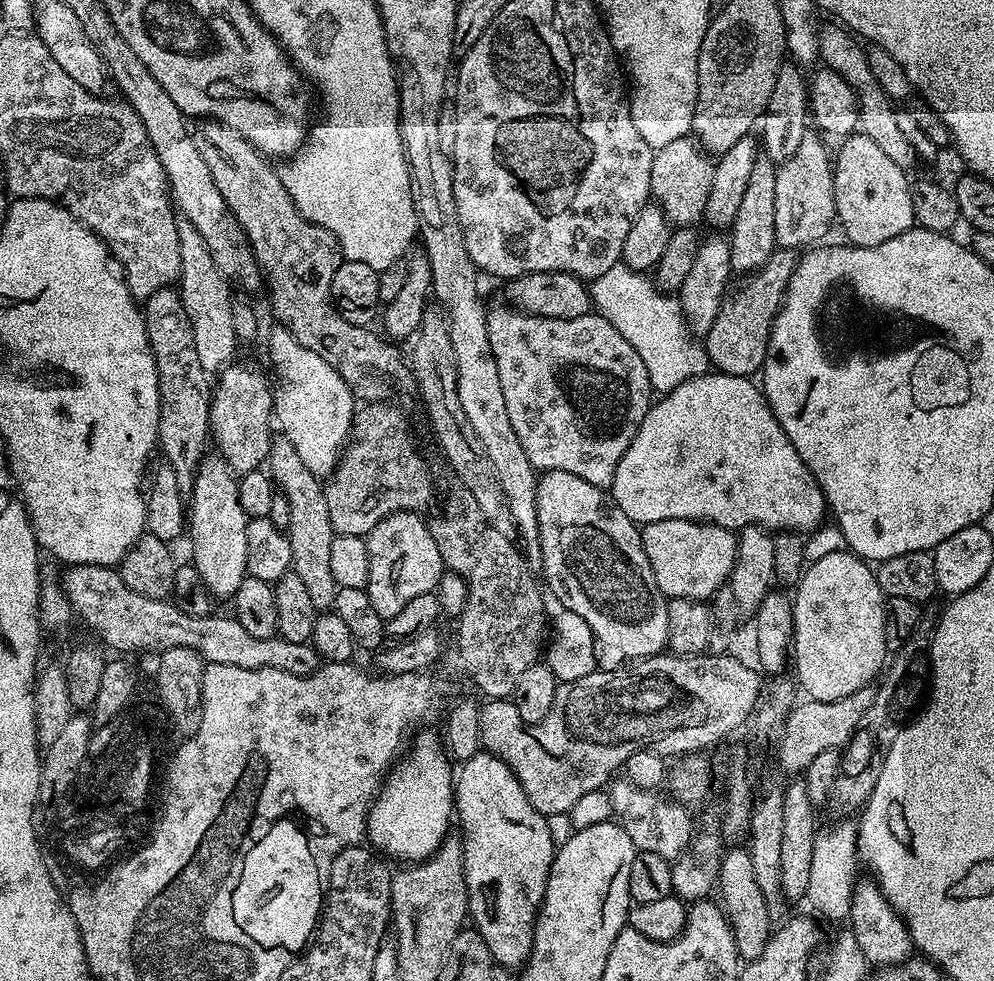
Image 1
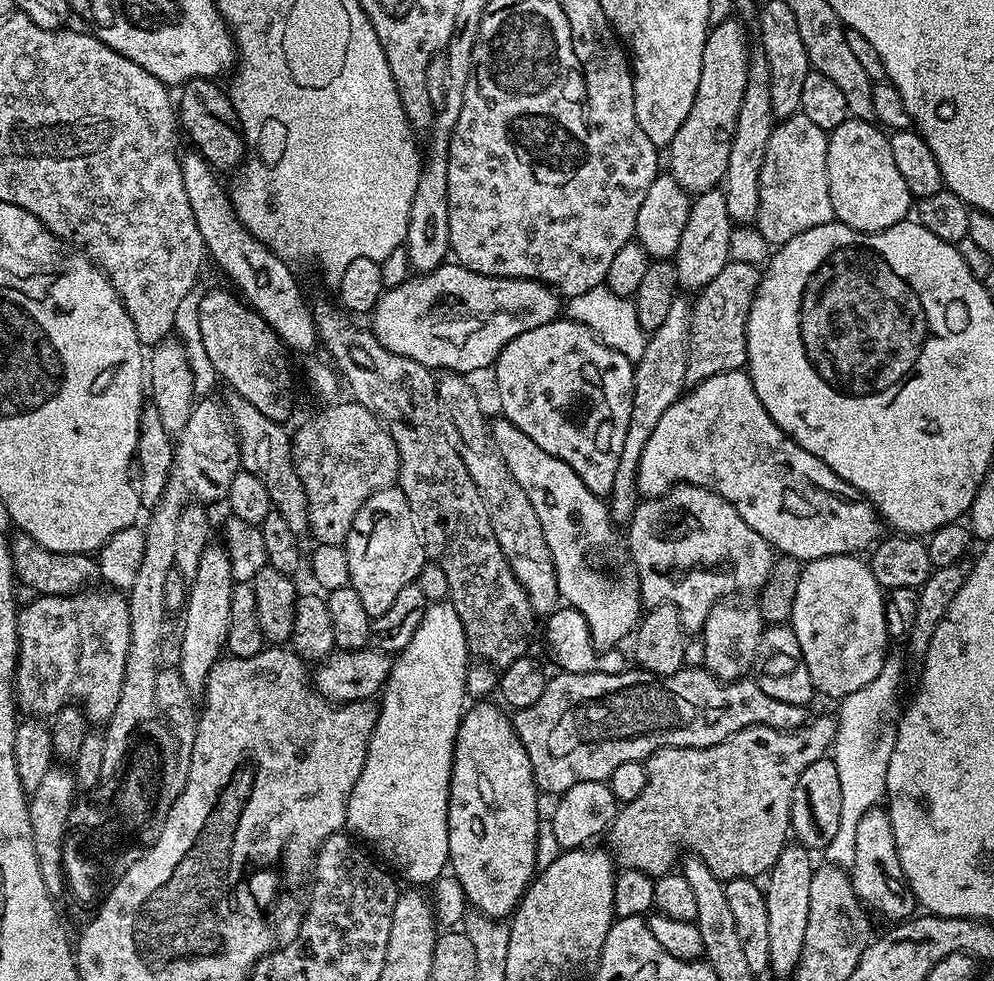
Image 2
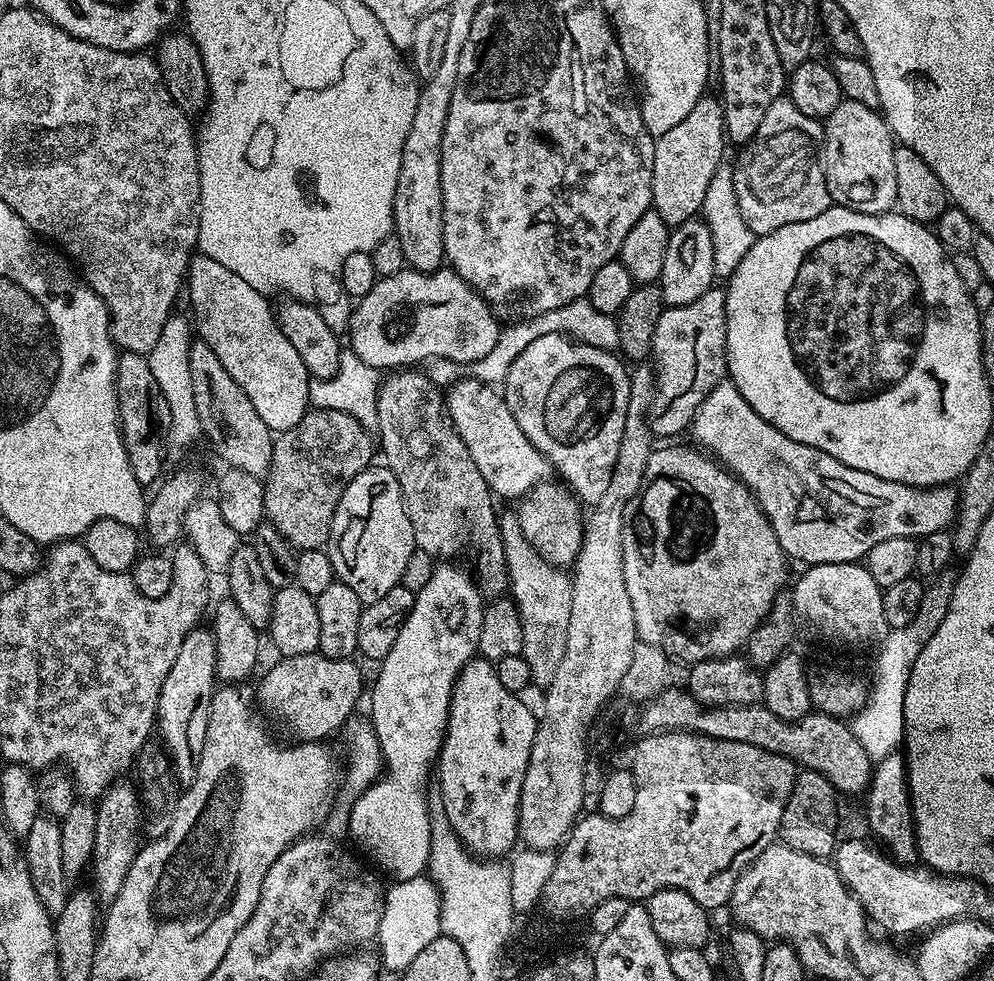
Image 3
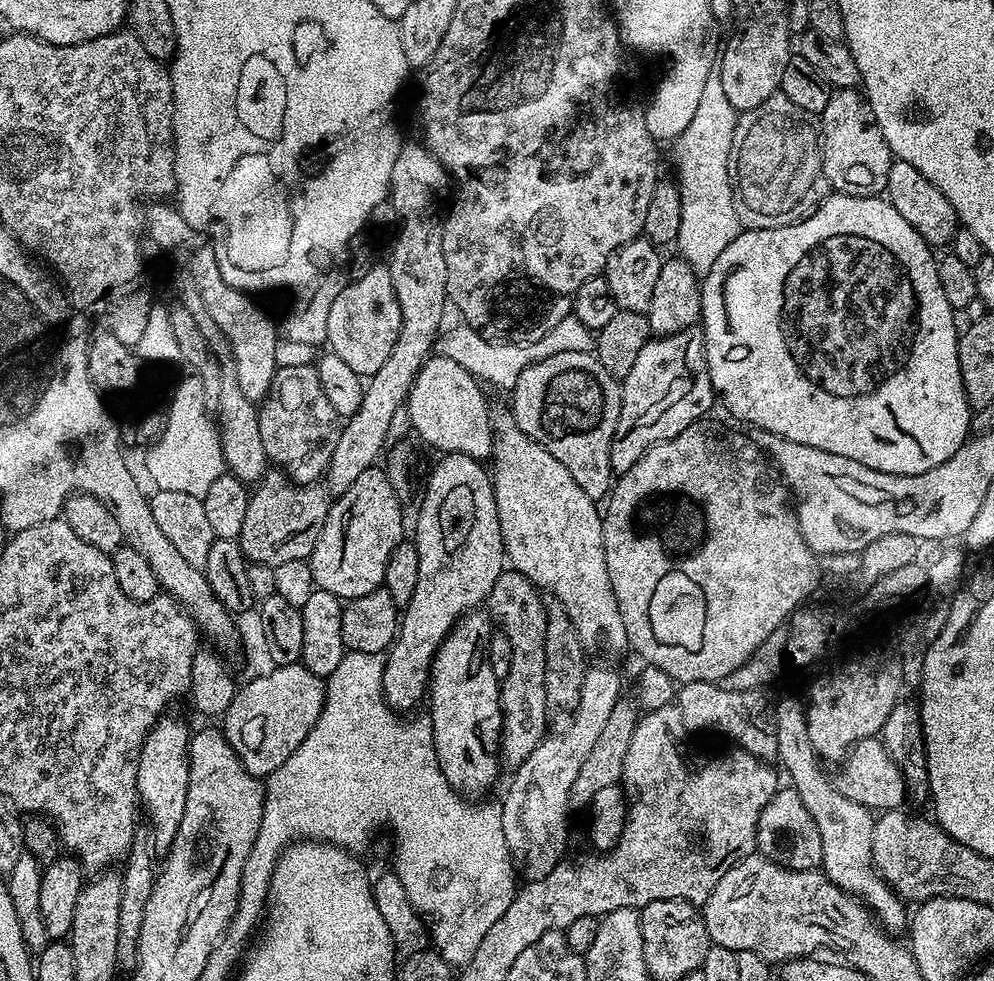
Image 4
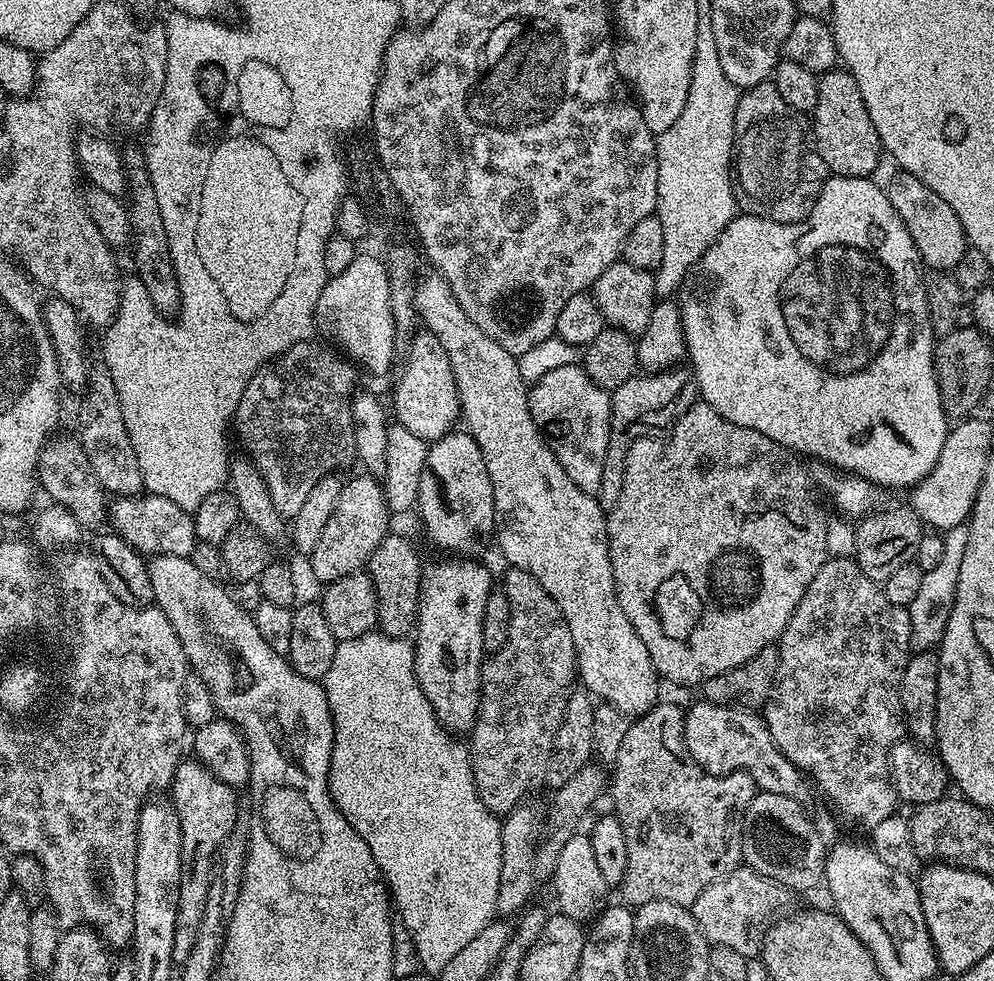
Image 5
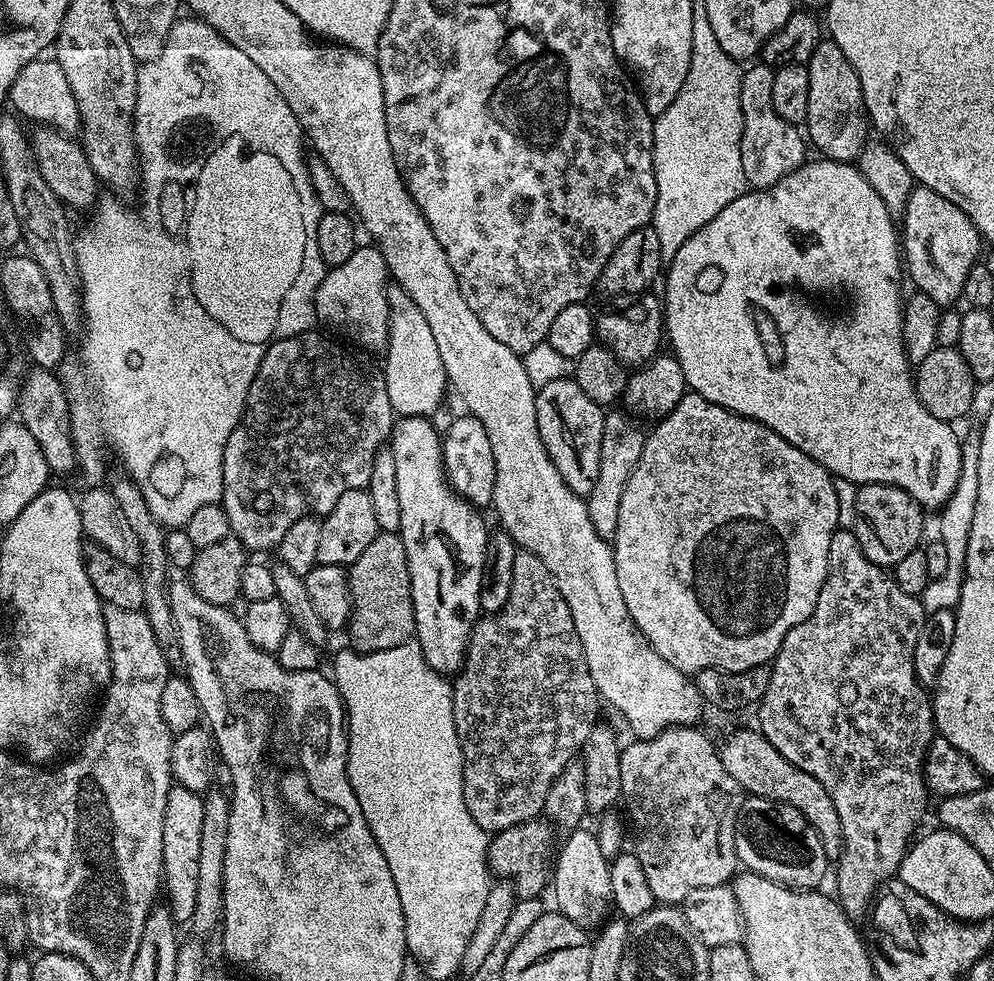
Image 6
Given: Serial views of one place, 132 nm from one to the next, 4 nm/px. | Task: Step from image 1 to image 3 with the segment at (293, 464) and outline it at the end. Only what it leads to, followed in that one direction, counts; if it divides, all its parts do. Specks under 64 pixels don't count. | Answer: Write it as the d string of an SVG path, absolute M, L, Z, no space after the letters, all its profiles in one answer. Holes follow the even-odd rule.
M199 338L193 339L190 346L190 390L194 390L194 410L198 410L203 435L216 447L217 454L225 460L223 463L229 468L246 470L246 474L267 477L274 434L258 418L258 410L246 398L242 386L226 374L226 366L218 362L218 354Z

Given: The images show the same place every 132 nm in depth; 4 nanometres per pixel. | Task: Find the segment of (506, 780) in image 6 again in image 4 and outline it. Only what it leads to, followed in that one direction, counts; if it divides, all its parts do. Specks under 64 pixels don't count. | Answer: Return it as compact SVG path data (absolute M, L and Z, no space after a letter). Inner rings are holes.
M506 570L494 582L486 601L487 611L493 621L498 625L499 631L505 632L510 638L512 657L510 658L510 674L500 681L500 709L504 715L504 729L500 731L499 757L509 769L514 770L534 751L534 746L542 742L548 728L548 711L550 705L546 694L546 622L548 621L548 610L546 600L541 589L537 588L521 572Z

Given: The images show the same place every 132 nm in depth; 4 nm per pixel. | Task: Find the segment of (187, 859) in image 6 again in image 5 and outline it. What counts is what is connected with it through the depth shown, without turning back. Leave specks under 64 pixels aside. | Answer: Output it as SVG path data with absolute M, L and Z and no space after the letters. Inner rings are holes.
M185 758L180 761L170 785L170 803L175 808L182 826L182 842L185 849L190 850L190 867L186 872L184 887L180 890L180 909L174 934L172 959L182 962L194 950L196 932L200 929L204 914L204 903L208 901L210 885L208 879L214 876L214 862L223 849L225 840L234 830L238 822L236 816L237 789L222 782L209 768L205 768L195 758Z

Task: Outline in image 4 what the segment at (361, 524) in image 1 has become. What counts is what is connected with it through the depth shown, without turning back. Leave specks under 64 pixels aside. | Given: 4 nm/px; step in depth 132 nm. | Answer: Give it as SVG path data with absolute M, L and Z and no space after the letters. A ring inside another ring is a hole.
M268 470L259 483L251 489L248 505L246 506L246 519L242 522L242 534L238 537L244 556L253 564L265 564L272 569L276 568L282 562L294 562L295 560L307 560L311 556L314 546L318 542L318 534L322 534L322 526L328 517L330 507L330 493L323 483L317 482L313 484L296 484L283 470Z

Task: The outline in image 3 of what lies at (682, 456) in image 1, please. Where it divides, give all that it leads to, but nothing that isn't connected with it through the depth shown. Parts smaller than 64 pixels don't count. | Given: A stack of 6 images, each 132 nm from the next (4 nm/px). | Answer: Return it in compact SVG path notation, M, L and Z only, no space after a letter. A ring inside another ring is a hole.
M727 378L714 385L710 390L710 394L702 402L702 406L698 406L698 410L694 414L690 425L691 432L693 438L697 440L695 443L705 453L715 457L723 467L727 468L733 476L739 478L750 489L752 495L759 502L761 510L766 514L766 518L770 522L770 526L774 530L774 534L778 538L785 556L793 561L801 560L801 565L804 566L813 564L851 564L867 557L870 549L878 546L878 542L886 542L886 538L894 538L895 536L910 536L913 538L929 536L935 532L945 531L956 518L958 492L955 487L915 488L900 482L890 482L886 478L878 478L874 474L866 474L866 470L854 470L850 466L838 462L838 458L830 458L830 454L826 454L822 450L814 450L814 446L806 446L802 442L794 442L794 438L786 438L786 434L782 434L774 425L762 419L750 406L750 402L746 402L746 398L742 398L742 394L738 394L738 386L734 386L731 380Z

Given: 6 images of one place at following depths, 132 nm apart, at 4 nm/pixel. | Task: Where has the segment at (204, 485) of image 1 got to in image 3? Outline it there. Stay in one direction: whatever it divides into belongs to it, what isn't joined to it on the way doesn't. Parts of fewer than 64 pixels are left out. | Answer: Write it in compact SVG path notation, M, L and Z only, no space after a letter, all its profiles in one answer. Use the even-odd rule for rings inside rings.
M197 626L186 634L182 650L178 650L178 658L174 658L174 666L170 666L166 682L162 682L162 694L156 707L155 727L158 736L160 732L162 747L172 759L172 769L176 771L176 779L181 785L191 784L196 776L202 746L206 742L206 726L210 722L212 693L217 687L216 643L207 627Z

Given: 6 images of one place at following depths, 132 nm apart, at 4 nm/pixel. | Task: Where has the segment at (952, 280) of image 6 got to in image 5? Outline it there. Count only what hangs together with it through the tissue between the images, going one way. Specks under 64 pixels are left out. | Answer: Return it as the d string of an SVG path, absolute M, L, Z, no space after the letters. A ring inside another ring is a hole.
M903 170L897 173L886 183L890 206L898 210L898 218L902 218L906 230L910 230L910 238L914 238L914 246L918 246L921 260L929 269L942 272L956 269L958 262L962 262L962 254L970 247L968 236L962 230L962 222L958 222L958 214L954 214L953 208L944 199L938 198L926 182L918 182L914 174Z

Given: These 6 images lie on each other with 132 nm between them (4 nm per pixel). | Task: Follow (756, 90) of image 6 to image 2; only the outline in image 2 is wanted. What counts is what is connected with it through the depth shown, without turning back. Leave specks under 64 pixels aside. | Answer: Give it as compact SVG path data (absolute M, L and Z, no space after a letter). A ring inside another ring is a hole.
M803 114L787 116L773 127L770 142L766 142L766 154L760 167L758 178L758 214L754 221L757 232L768 240L769 245L779 246L810 230L814 226L833 223L830 206L830 186L826 170L826 154L828 153L828 133L822 131L810 118Z

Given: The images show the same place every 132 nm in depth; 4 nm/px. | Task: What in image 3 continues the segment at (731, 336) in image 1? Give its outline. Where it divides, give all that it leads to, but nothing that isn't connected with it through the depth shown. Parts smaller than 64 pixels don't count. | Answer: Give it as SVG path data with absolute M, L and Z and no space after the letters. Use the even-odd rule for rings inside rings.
M713 286L706 290L694 302L686 306L665 307L664 313L658 318L658 326L654 326L652 339L651 359L656 359L654 371L656 374L656 392L648 404L648 428L653 437L676 436L680 431L687 429L692 423L698 406L710 394L714 385L719 384L726 376L726 298L725 289Z

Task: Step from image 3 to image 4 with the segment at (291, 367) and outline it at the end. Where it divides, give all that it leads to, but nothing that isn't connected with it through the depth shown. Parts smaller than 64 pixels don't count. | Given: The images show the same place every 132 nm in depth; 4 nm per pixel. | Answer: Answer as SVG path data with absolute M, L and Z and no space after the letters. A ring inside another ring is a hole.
M152 202L149 204L152 204L152 205L150 205L149 208L147 205L147 207L145 207L142 212L142 220L143 220L143 223L146 225L147 235L150 237L151 240L154 241L156 245L158 245L161 253L163 253L165 257L168 255L168 256L173 256L173 258L176 259L177 265L175 267L177 269L183 270L190 274L190 278L194 282L195 286L198 286L199 293L202 294L202 299L204 303L206 304L206 308L210 310L211 317L214 318L214 321L218 322L219 329L222 330L223 334L225 334L226 336L226 341L229 342L230 354L233 355L234 365L237 371L238 383L241 386L243 393L246 394L246 398L252 400L253 402L263 401L265 397L267 396L268 392L271 390L272 380L275 377L276 371L278 369L278 362L276 362L276 336L278 340L278 334L277 334L277 331L274 329L273 323L271 326L267 318L262 316L259 310L256 309L255 306L252 305L250 301L248 301L251 299L249 299L249 297L245 295L245 293L241 292L240 289L236 288L232 284L231 279L229 279L229 277L226 275L225 269L221 268L220 264L216 261L216 255L214 254L212 250L212 245L209 244L205 240L205 237L200 232L194 230L194 228L190 226L189 222L186 222L186 219L180 213L179 207L172 205L172 208L171 208L171 206L168 205L168 202Z

